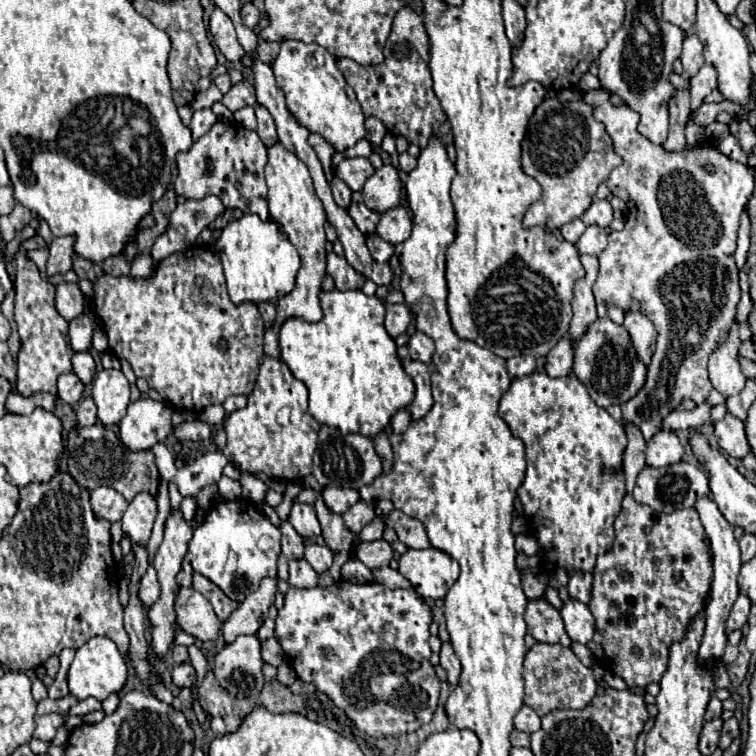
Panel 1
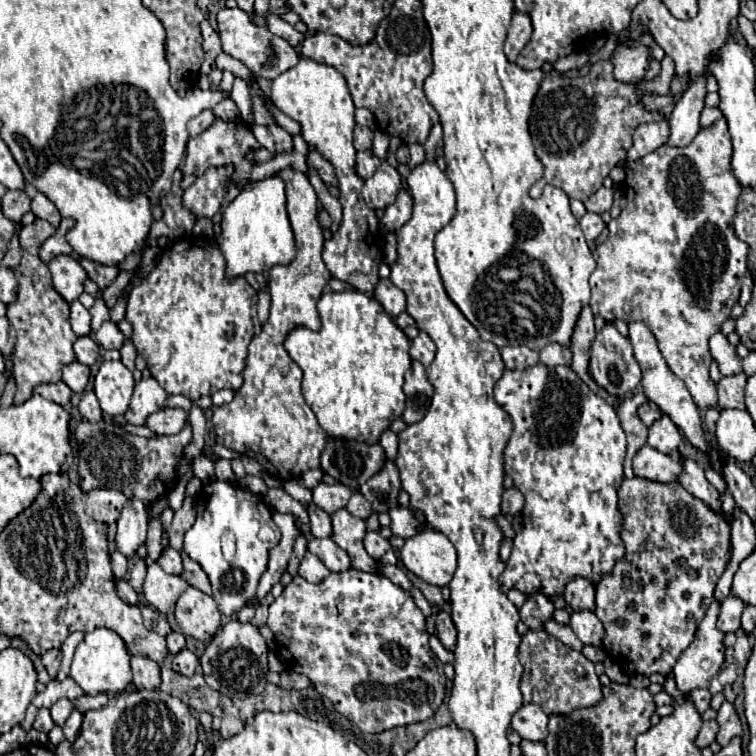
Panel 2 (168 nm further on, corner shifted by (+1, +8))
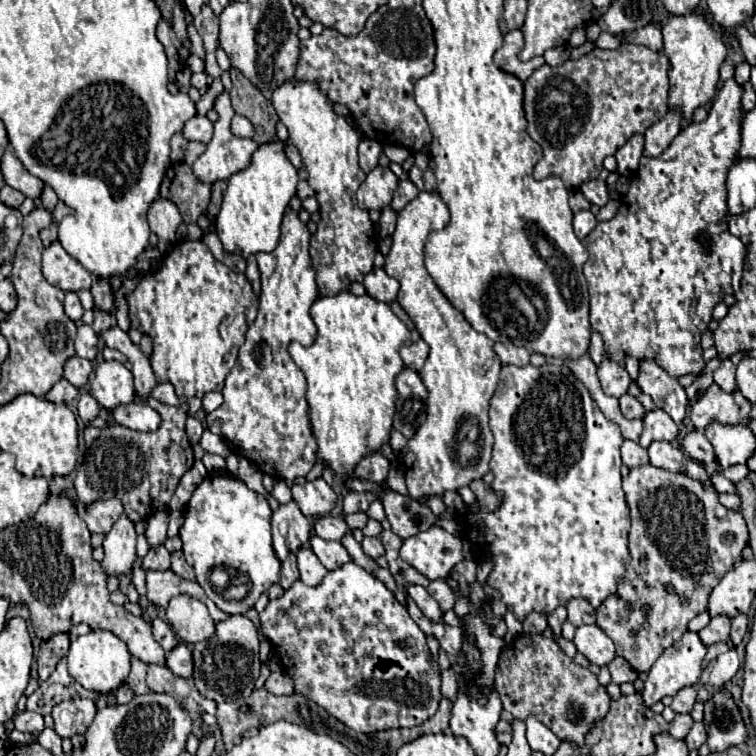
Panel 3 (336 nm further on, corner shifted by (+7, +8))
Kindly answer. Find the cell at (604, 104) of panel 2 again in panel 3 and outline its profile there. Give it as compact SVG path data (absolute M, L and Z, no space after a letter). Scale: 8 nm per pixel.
M624 44L616 50L594 48L578 60L568 60L562 66L552 68L544 64L542 68L534 70L524 82L524 112L528 120L526 130L544 150L544 158L534 168L534 178L542 180L550 174L558 174L566 182L568 190L578 188L586 180L598 178L604 156L616 154L616 150L638 132L636 126L640 126L640 134L644 134L654 122L666 116L668 68L670 62L664 52L654 52L636 44Z

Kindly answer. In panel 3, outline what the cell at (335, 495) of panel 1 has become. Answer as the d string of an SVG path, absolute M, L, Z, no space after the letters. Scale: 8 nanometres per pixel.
M324 478L292 486L292 498L306 516L326 516L336 506L336 492L326 484Z

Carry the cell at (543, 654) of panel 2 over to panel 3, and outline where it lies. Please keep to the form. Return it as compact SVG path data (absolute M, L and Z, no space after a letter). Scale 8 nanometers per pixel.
M542 634L516 636L504 646L496 666L494 690L504 710L514 718L526 720L534 716L558 738L576 746L584 746L586 734L610 710L610 696L598 678L588 668L578 666L574 658L568 658L556 640L544 638Z

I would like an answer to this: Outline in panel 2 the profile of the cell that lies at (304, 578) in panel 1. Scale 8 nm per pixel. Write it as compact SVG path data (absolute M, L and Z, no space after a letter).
M306 552L306 556L304 556L302 562L300 562L298 576L302 576L302 578L308 580L308 582L318 584L318 582L322 582L328 574L330 574L330 570L320 562L320 558L314 556L312 552Z

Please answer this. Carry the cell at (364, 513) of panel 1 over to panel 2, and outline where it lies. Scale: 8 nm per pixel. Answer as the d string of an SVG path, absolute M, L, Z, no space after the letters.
M354 492L354 494L352 494L346 510L348 510L352 516L358 516L358 518L362 518L362 520L366 520L366 518L370 516L370 512L372 512L368 500L364 500L364 496L362 496L360 492Z

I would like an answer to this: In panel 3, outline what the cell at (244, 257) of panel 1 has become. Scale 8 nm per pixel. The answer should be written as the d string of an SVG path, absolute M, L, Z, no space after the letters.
M282 140L260 144L252 154L250 166L228 178L228 190L216 216L216 232L224 250L246 258L258 252L272 252L274 244L278 244L280 222L290 198L296 196L298 184L298 170L288 160L284 148Z

